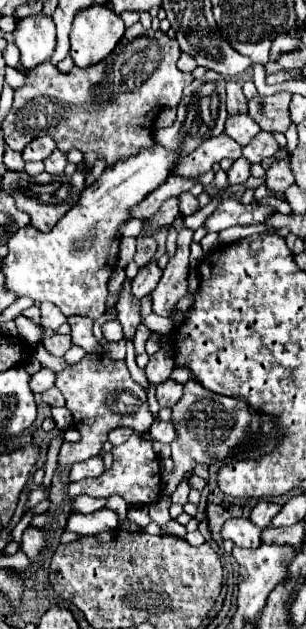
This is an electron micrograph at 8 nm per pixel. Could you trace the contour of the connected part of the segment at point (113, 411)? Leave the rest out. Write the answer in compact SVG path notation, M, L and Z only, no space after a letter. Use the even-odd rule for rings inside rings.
M86 354L78 364L56 372L56 388L64 394L66 408L72 412L74 426L80 432L80 440L74 442L74 446L60 448L60 468L70 468L76 462L84 462L90 456L100 454L112 428L128 426L136 434L142 434L156 422L156 416L148 410L146 390L130 378L126 362L122 360L116 362L104 354Z

